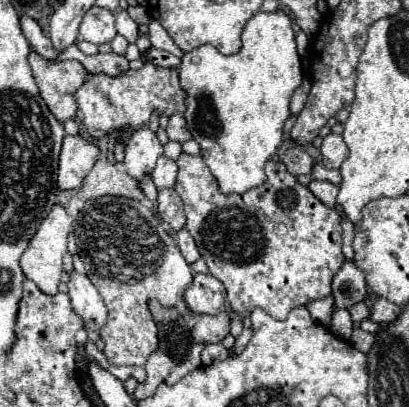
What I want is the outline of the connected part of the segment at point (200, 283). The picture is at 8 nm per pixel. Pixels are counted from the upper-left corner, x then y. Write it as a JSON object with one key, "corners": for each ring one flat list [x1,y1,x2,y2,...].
{"corners":[[195,274,185,304,193,314,219,314,225,310,225,288,211,274]]}

